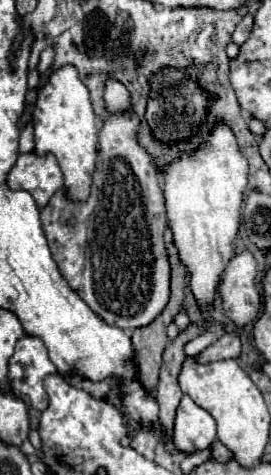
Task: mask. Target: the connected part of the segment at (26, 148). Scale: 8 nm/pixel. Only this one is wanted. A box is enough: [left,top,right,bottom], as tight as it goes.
[19,125,35,153]

